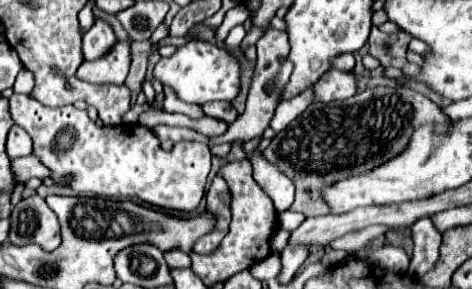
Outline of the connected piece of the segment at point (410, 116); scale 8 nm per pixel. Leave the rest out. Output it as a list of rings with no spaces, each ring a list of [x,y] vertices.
[[[404,85],[396,89],[366,89],[344,101],[316,101],[284,131],[276,133],[270,145],[262,151],[262,157],[276,165],[296,187],[296,199],[288,211],[296,211],[306,217],[324,215],[330,213],[328,203],[320,195],[324,187],[352,175],[364,175],[402,155],[418,127],[426,123],[452,123],[452,119],[440,109],[442,107],[438,107],[426,95]]]

